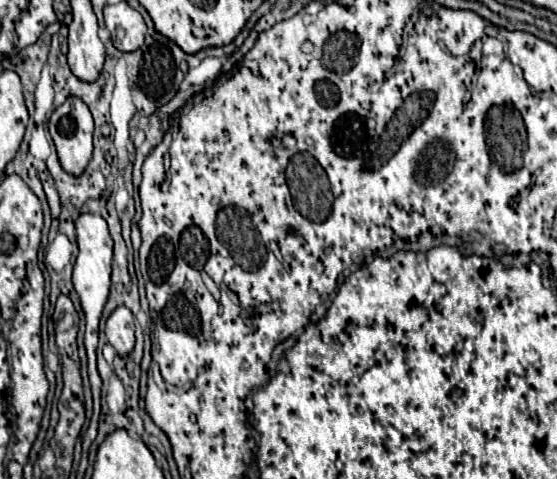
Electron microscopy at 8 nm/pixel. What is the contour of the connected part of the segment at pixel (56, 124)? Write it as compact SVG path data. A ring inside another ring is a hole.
M67 98L49 118L49 134L57 148L61 168L81 176L93 154L93 118L79 98Z

